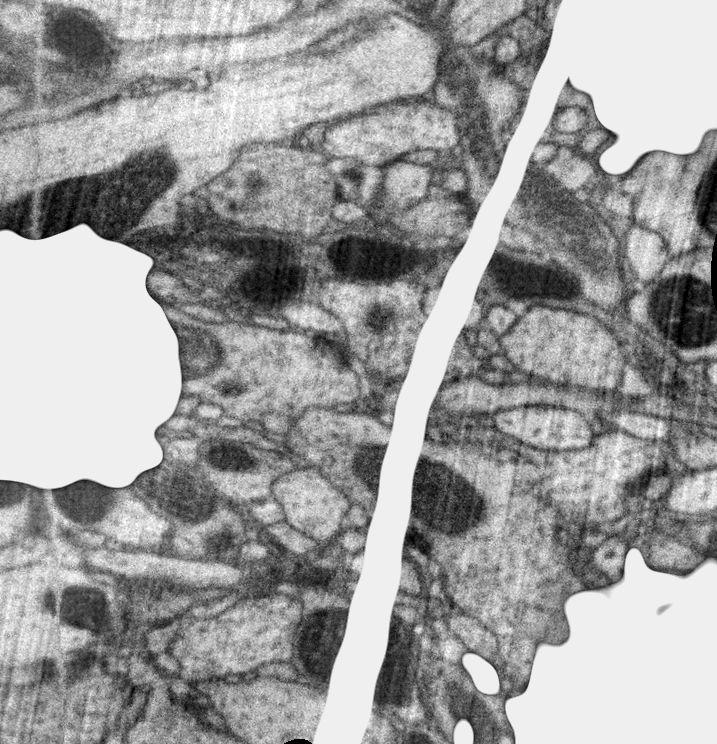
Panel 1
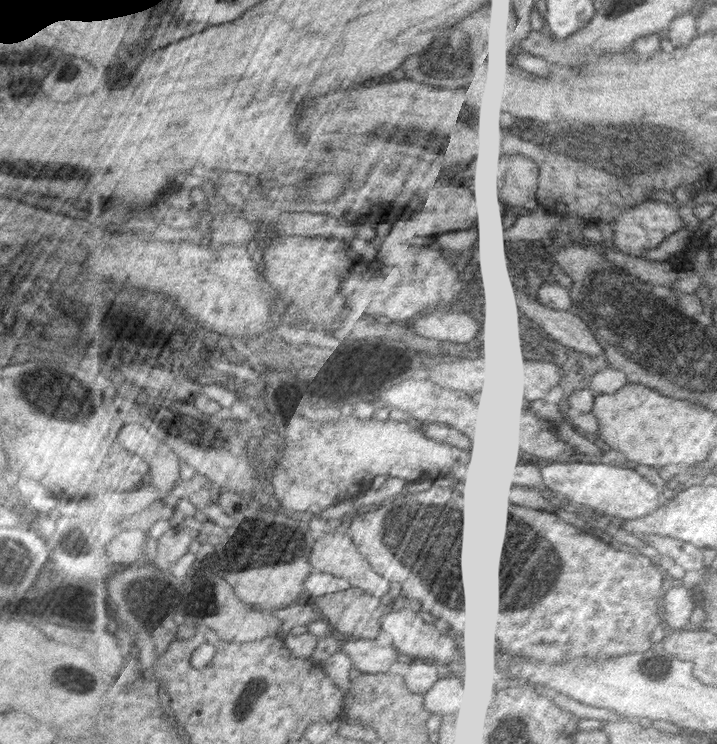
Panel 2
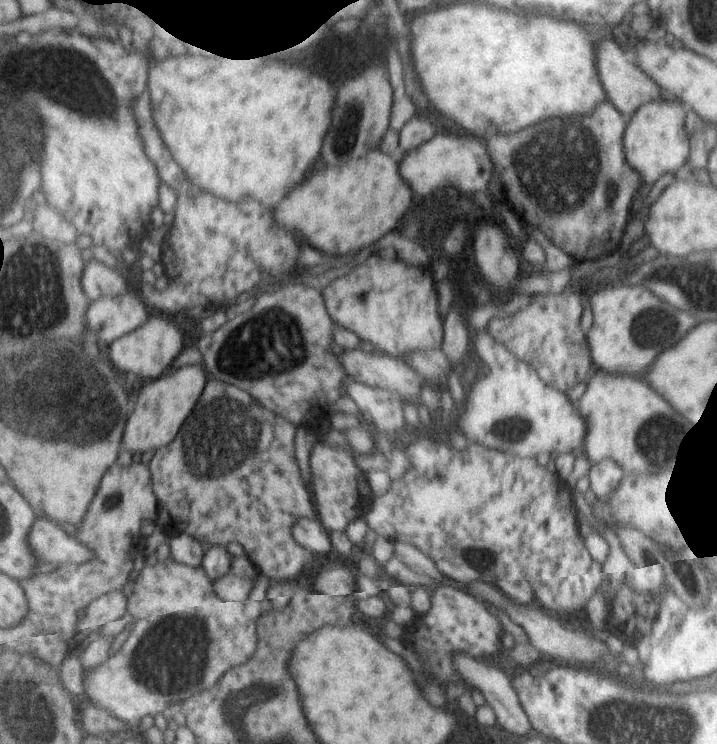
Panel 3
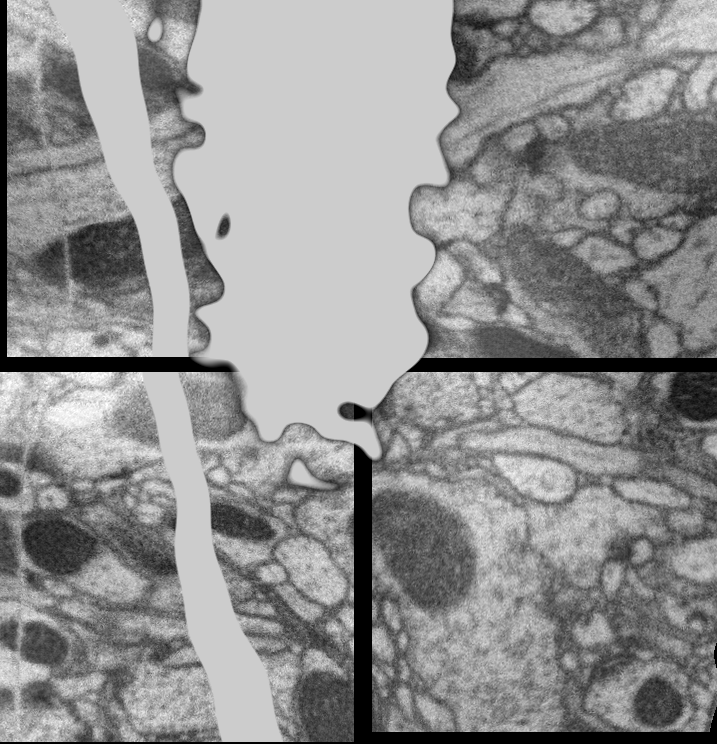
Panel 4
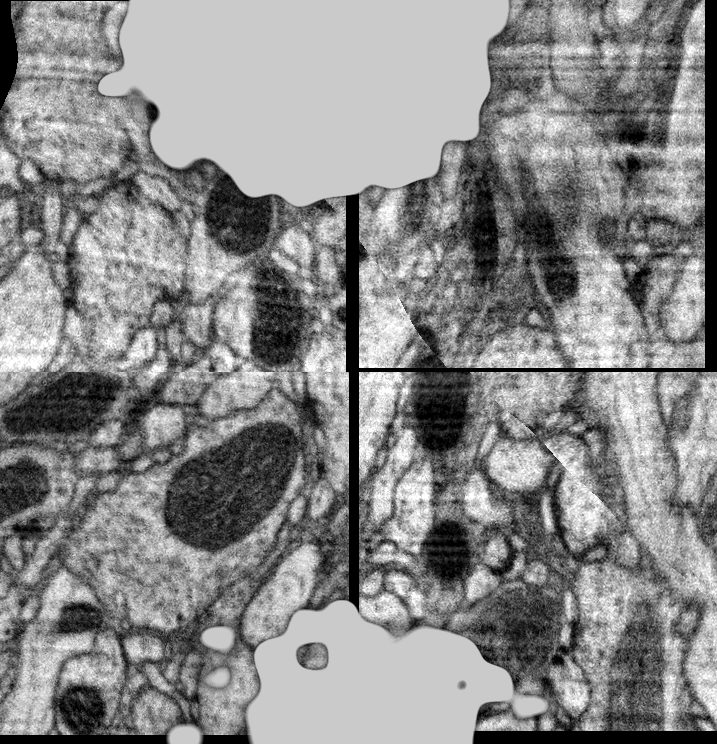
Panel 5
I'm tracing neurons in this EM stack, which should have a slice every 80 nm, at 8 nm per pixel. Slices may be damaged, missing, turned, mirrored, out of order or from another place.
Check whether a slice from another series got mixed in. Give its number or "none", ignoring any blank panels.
3

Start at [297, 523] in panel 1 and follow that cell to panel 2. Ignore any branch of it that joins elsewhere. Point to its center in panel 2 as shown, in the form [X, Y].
[338, 555]

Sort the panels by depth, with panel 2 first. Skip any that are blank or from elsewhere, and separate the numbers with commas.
2, 5, 4, 1

